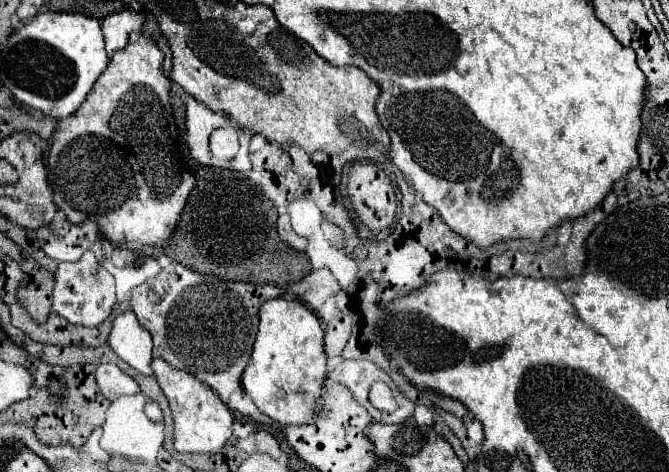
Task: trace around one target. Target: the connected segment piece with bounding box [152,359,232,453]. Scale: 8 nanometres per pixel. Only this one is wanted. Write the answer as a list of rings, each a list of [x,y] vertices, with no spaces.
[[[154,359],[152,371],[174,417],[174,449],[182,453],[218,453],[232,435],[232,413],[222,399],[208,385],[180,369],[174,369],[164,359]]]

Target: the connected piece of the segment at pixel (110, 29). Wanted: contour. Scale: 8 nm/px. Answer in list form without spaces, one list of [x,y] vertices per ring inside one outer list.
[[[124,9],[120,13],[108,15],[102,21],[102,33],[106,39],[108,55],[112,55],[118,49],[124,49],[124,45],[128,43],[128,35],[132,31],[138,31],[142,23],[144,23],[144,15],[132,9]]]

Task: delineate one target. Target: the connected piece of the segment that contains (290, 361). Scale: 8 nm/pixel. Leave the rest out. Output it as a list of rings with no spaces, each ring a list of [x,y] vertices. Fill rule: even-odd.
[[[278,297],[266,301],[260,307],[260,325],[252,357],[242,373],[242,389],[254,399],[260,413],[264,413],[266,417],[270,417],[280,425],[304,425],[312,421],[312,405],[316,405],[316,401],[320,399],[326,373],[326,353],[322,341],[324,341],[324,329],[318,323],[316,315],[306,305]]]

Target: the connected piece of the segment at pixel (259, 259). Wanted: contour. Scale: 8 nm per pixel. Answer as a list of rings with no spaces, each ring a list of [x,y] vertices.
[[[196,169],[196,183],[186,199],[180,221],[174,229],[174,239],[162,247],[162,253],[178,263],[184,263],[192,271],[204,275],[212,273],[216,277],[230,281],[270,283],[270,285],[286,287],[288,283],[302,279],[312,269],[306,253],[294,251],[288,245],[284,245],[284,241],[280,241],[276,233],[278,211],[262,191],[254,191],[254,189],[258,187],[242,173],[224,171],[224,169]]]

